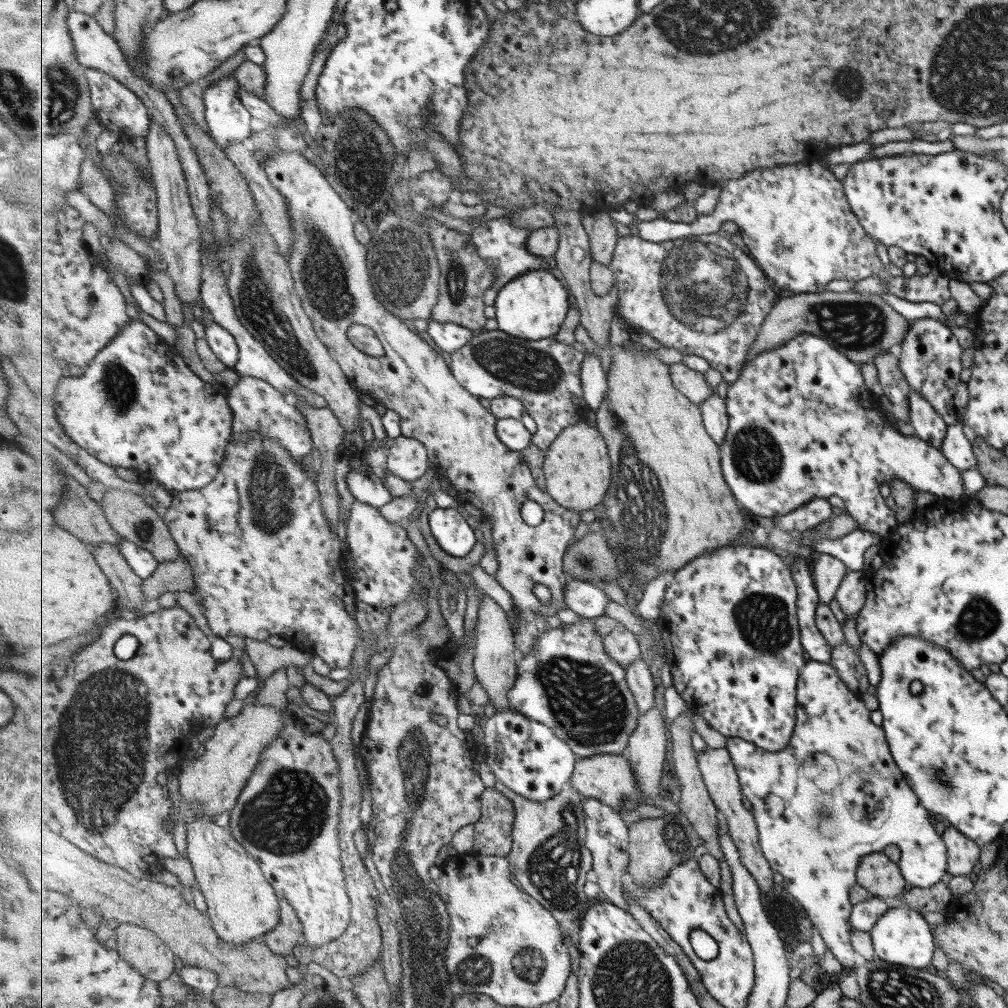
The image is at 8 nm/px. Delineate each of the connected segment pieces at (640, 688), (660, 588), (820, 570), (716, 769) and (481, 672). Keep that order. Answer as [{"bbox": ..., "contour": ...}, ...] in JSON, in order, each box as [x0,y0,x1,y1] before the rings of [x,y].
[{"bbox":[627,657,655,716],"contour":[[[643,657],[627,667],[627,682],[631,686],[631,692],[635,694],[635,700],[638,701],[641,716],[647,715],[655,706],[655,682]]]},{"bbox":[635,571,672,620],"contour":[[[663,571],[648,581],[643,588],[642,598],[636,604],[635,614],[643,619],[660,620],[661,607],[663,607],[663,599],[667,587],[671,584],[670,576],[672,572]]]},{"bbox":[810,553,847,604],"contour":[[[823,553],[815,555],[811,564],[813,569],[810,572],[817,588],[818,601],[829,604],[847,568],[840,560]]]},{"bbox":[699,748,773,893],"contour":[[[705,748],[704,754],[699,754],[699,768],[702,769],[704,781],[709,790],[711,798],[717,805],[718,810],[725,817],[727,826],[729,826],[729,834],[733,837],[735,845],[739,847],[739,853],[742,857],[743,865],[751,871],[751,874],[758,881],[758,885],[763,893],[769,892],[773,888],[773,871],[770,862],[764,856],[758,821],[755,820],[755,814],[752,809],[747,810],[743,806],[745,794],[742,792],[742,784],[739,781],[738,769],[735,767],[734,761],[726,748]]]},{"bbox":[475,594,523,712],"contour":[[[483,594],[483,601],[478,610],[475,674],[481,687],[488,693],[490,702],[493,702],[496,712],[513,709],[509,701],[509,690],[515,686],[517,680],[518,662],[523,657],[519,653],[511,622],[507,618],[507,611],[495,602],[489,594]]]}]

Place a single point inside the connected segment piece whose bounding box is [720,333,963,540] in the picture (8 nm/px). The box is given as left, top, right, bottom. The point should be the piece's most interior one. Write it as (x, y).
(803, 425)

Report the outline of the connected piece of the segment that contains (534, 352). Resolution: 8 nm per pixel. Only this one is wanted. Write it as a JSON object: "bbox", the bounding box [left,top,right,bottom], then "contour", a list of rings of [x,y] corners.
{"bbox":[450,328,591,450],"contour":[[[498,328],[475,335],[469,344],[451,354],[450,366],[455,379],[473,396],[491,400],[501,395],[517,397],[537,424],[534,442],[547,450],[559,438],[563,430],[587,418],[591,411],[585,400],[581,379],[581,365],[585,357],[587,353],[575,350],[572,345],[558,342],[554,337],[539,340],[520,339]]]}

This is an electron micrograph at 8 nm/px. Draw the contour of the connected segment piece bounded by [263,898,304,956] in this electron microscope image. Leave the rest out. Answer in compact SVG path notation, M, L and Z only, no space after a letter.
M281 898L282 919L279 926L266 934L263 941L269 948L281 956L292 954L293 950L304 942L304 926L295 908L287 898Z

